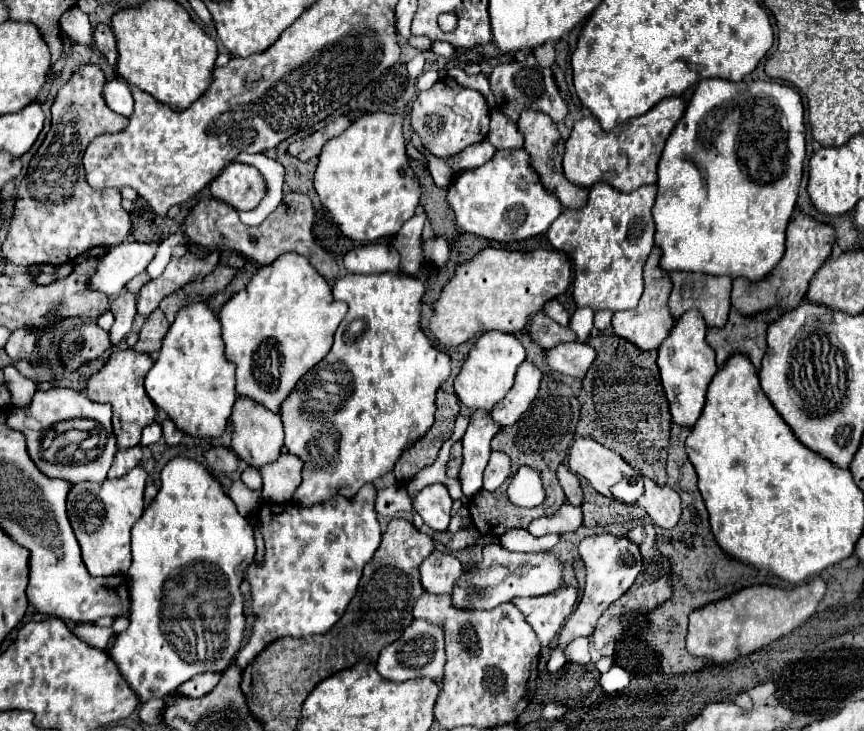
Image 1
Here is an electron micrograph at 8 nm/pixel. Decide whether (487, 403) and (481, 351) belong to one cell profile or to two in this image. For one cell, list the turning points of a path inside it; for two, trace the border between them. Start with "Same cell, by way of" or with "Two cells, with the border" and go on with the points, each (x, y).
Same cell, by way of (492, 383)

